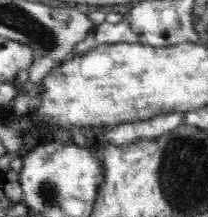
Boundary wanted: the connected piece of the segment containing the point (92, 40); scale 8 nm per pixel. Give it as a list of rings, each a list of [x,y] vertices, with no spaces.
[[[126,17],[118,23],[105,21],[97,25],[96,29],[84,41],[78,43],[69,57],[72,58],[78,54],[86,53],[97,45],[136,42],[138,42],[137,35],[132,31]]]

